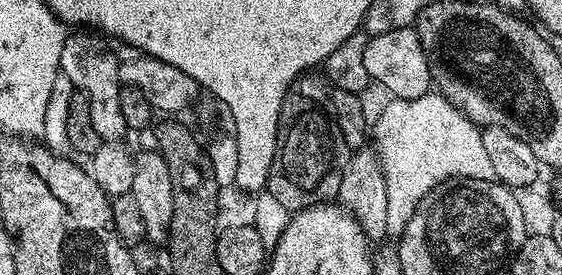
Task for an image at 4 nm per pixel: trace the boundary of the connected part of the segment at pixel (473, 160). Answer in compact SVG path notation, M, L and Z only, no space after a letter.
M430 92L418 98L393 98L377 118L375 149L381 155L387 180L387 224L389 234L400 236L415 208L442 182L458 178L495 179L495 168L483 148L483 136L460 106L448 97Z

